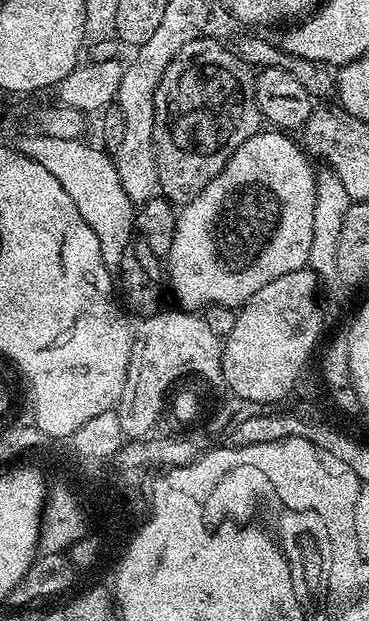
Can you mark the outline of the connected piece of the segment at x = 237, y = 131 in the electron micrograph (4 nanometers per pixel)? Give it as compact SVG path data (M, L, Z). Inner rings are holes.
M209 38L191 40L166 66L162 82L156 91L154 106L154 142L158 162L158 182L163 199L173 206L190 203L226 166L226 162L246 142L246 138L261 131L262 117L256 101L254 68L231 47Z

